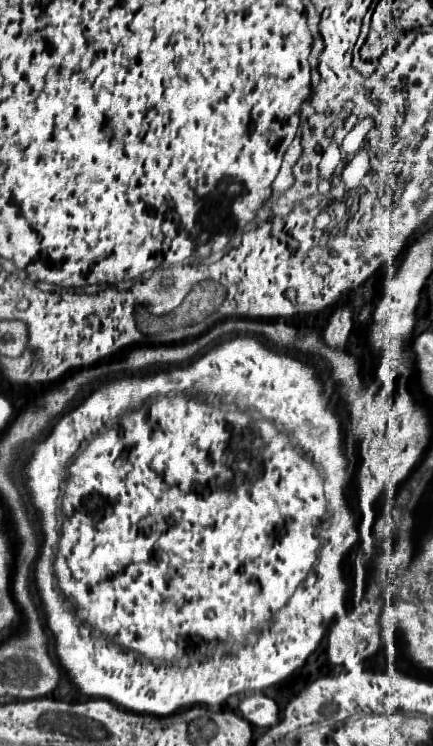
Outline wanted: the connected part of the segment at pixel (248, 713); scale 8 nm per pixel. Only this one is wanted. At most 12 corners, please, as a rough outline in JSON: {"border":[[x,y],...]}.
{"border":[[262,694],[240,702],[242,718],[254,726],[274,726],[278,706]]}

